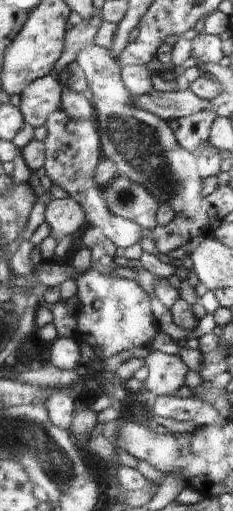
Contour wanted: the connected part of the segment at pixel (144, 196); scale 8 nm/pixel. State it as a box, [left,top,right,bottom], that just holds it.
[104,174,160,230]

